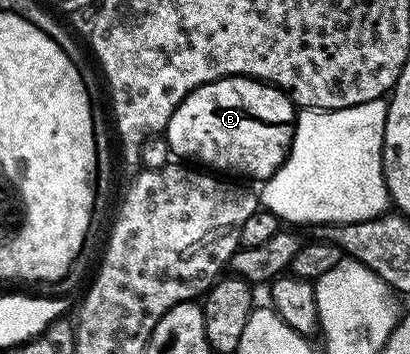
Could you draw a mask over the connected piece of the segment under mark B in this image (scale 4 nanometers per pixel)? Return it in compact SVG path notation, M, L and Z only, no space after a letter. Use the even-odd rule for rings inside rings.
M218 78L196 88L178 105L164 137L179 159L199 158L211 171L265 180L278 173L290 153L295 121L294 103L270 83L256 78Z

